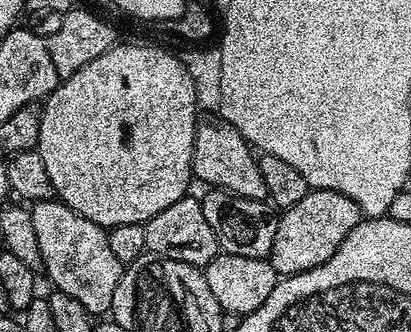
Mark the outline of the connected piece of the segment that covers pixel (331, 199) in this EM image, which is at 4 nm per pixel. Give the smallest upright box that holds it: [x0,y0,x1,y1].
[268,189,363,278]

